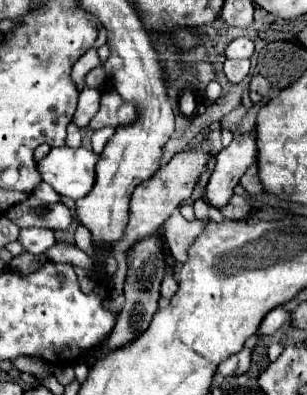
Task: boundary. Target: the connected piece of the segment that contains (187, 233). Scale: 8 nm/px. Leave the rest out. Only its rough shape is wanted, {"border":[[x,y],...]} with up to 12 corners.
{"border":[[179,211],[161,225],[171,255],[183,263],[205,221],[185,221]]}

